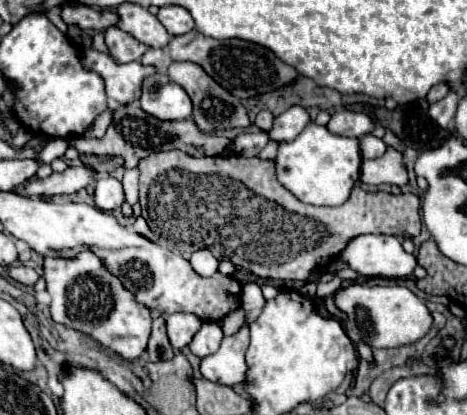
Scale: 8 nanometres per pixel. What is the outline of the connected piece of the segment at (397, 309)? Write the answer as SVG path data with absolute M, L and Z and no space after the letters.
M350 285L340 289L334 295L336 305L348 315L352 323L360 329L360 339L374 349L390 349L422 339L432 327L432 313L426 303L416 297L410 289L392 285L392 287L368 287L368 285Z

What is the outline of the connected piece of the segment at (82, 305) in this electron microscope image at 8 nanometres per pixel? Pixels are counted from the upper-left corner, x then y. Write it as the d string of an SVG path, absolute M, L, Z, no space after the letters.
M84 249L72 261L46 257L44 279L46 289L52 295L50 311L56 323L88 333L124 359L136 359L144 353L152 329L148 307L136 305L136 301L132 301L132 293L128 293L122 283L104 269L104 263L90 249Z

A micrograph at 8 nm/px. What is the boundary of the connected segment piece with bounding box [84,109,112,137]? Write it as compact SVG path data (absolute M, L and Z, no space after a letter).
M106 109L106 111L92 123L92 127L84 133L84 137L102 137L102 135L106 133L106 129L108 129L110 123L112 123L112 109Z

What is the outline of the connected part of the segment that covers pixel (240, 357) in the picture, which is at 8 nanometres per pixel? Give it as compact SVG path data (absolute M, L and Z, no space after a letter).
M248 321L236 335L224 337L216 353L208 355L200 363L202 375L220 385L240 385L244 383L244 373L248 369L244 361L244 351L248 349Z

